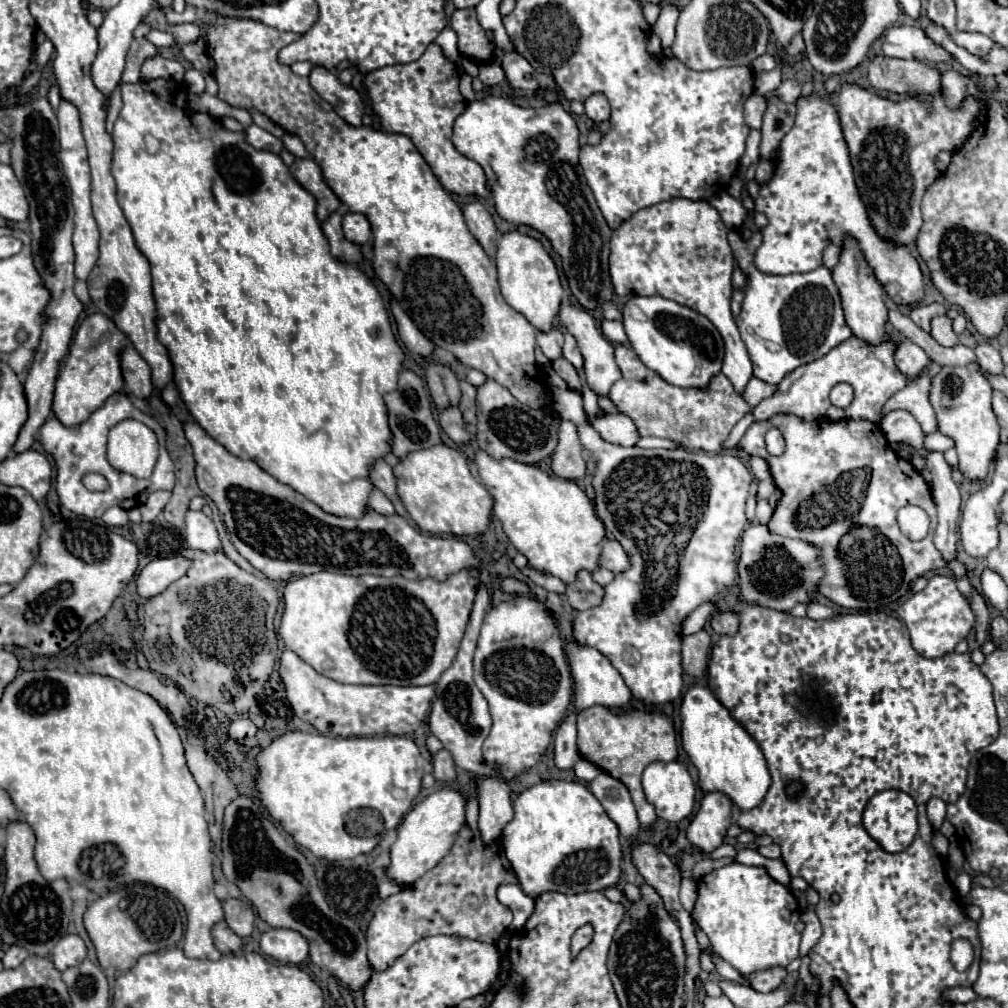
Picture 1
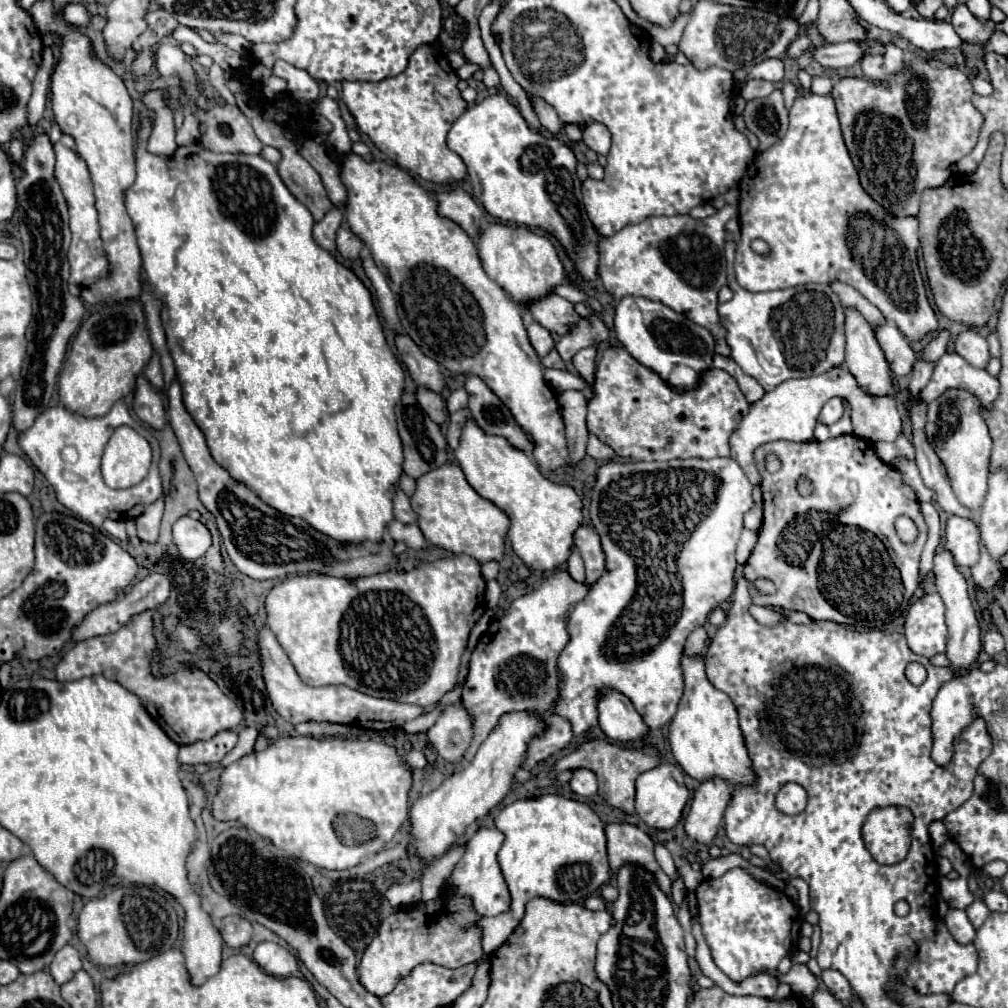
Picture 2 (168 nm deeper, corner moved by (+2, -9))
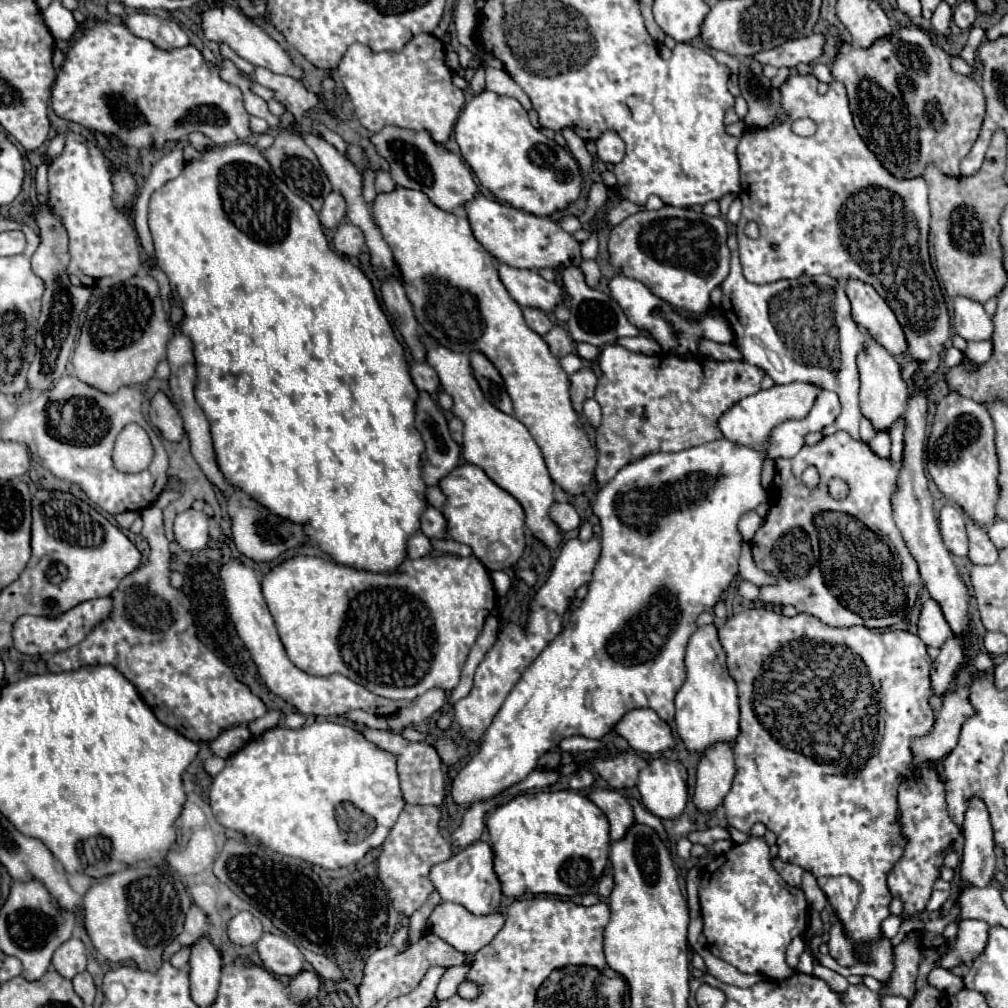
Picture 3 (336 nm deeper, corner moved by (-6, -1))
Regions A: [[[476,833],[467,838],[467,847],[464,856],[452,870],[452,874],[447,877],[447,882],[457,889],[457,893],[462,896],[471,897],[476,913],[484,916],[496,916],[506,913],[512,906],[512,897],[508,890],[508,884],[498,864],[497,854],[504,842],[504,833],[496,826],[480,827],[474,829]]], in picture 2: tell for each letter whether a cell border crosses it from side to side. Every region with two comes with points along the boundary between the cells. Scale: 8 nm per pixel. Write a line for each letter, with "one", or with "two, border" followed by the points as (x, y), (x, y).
A: one

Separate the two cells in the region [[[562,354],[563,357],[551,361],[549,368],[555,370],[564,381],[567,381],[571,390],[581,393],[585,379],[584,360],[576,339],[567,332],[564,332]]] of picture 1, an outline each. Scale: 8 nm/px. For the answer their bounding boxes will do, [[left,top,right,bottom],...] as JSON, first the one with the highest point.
[[562,332,585,380],[549,358,583,393]]

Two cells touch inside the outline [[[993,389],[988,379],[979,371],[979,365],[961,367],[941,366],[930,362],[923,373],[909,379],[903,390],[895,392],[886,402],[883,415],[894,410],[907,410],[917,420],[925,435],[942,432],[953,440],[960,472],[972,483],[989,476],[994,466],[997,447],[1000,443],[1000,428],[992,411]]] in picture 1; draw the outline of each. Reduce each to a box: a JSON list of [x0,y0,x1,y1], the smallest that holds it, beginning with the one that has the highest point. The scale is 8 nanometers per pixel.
[[883,362,942,435],[930,365,1000,483]]

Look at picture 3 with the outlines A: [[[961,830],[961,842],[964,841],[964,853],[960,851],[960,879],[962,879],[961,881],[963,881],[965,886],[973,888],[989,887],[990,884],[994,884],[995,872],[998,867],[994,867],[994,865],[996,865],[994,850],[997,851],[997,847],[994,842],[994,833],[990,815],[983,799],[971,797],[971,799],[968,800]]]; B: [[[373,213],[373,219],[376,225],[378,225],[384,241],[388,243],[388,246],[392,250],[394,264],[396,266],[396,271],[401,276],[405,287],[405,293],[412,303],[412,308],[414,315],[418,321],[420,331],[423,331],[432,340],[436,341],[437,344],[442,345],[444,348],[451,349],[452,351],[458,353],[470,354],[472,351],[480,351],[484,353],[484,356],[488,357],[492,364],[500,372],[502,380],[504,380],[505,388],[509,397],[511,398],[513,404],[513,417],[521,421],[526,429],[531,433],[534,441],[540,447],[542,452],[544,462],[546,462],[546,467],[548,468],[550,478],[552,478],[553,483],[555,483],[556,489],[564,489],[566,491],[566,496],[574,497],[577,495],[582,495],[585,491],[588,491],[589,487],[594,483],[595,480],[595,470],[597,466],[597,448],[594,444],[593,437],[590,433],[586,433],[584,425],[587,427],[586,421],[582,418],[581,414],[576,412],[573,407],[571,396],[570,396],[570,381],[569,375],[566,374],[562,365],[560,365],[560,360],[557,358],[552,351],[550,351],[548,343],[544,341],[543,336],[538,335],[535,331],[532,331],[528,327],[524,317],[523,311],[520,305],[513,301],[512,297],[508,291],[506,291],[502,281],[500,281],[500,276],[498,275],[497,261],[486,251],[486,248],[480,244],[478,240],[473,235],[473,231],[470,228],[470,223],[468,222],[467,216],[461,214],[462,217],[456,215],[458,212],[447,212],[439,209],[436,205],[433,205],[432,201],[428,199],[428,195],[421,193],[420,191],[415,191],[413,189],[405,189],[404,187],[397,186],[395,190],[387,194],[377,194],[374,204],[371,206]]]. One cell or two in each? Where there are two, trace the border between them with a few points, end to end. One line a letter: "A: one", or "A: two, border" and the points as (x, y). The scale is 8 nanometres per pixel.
A: one
B: one

